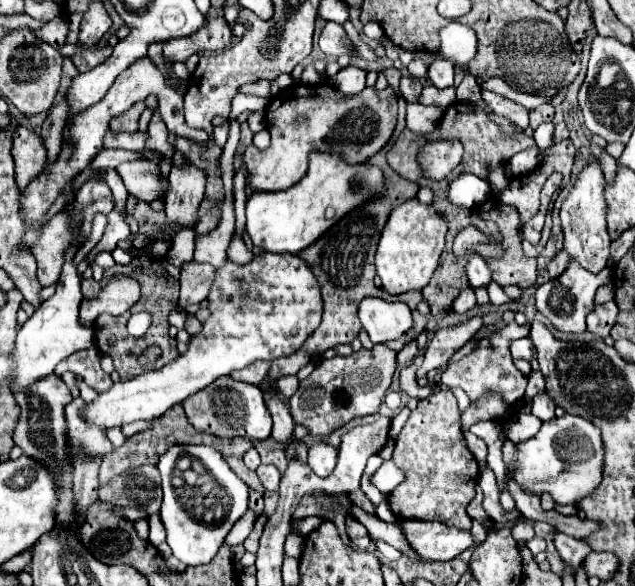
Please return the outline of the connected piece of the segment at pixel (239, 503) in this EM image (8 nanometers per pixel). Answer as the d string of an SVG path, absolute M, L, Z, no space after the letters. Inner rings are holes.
M170 446L168 452L162 456L162 460L158 462L158 468L162 474L162 490L164 490L160 518L166 528L168 534L166 542L172 548L172 554L180 562L190 566L208 564L216 556L218 548L222 546L234 522L242 518L244 512L248 510L248 486L230 470L230 466L220 456L220 452L216 452L212 446ZM180 456L190 456L200 460L222 490L210 490L208 496L202 496L202 502L178 502L176 488L172 486L172 470L176 468L176 460Z

